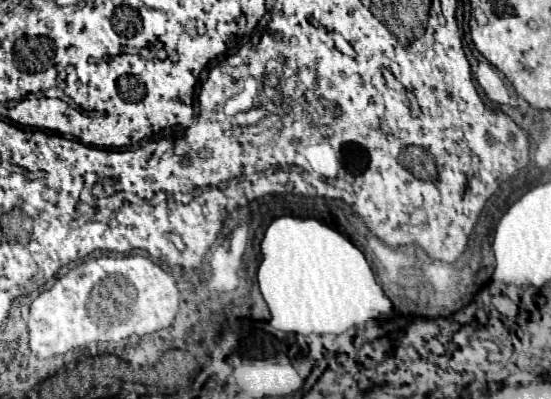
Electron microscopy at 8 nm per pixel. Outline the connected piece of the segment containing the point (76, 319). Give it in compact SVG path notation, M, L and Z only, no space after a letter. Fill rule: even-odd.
M101 255L83 261L59 277L49 291L37 295L31 303L29 347L37 357L47 359L93 341L119 341L129 335L147 335L169 327L177 309L177 279L159 263L143 255Z

